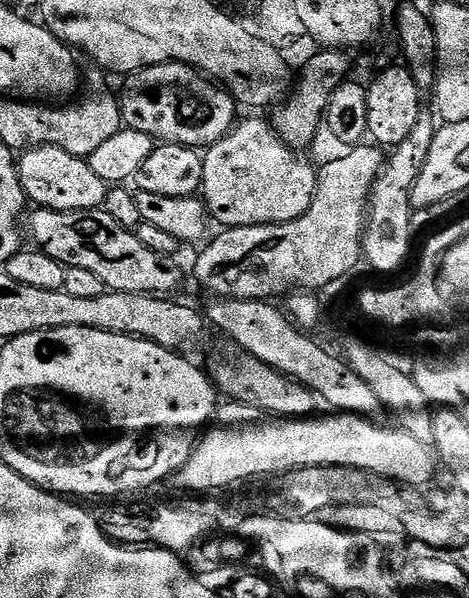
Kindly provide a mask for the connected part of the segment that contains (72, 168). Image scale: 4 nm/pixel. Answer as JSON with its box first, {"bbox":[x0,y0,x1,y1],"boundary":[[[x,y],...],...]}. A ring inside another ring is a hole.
{"bbox":[17,147,109,211],"boundary":[[[34,147],[32,151],[22,152],[18,156],[17,166],[19,169],[19,180],[28,200],[36,208],[48,211],[93,211],[102,208],[105,197],[109,190],[109,184],[101,181],[97,173],[93,173],[90,162],[73,153],[65,153],[65,149],[56,147]]]}

